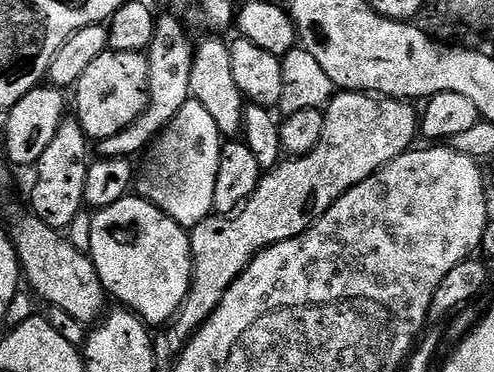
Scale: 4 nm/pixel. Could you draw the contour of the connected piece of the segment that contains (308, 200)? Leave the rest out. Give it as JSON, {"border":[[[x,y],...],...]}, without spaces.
{"border":[[[344,92],[332,95],[325,105],[323,112],[323,125],[321,126],[321,140],[313,146],[311,152],[303,156],[284,159],[270,171],[264,171],[259,177],[257,190],[230,216],[212,214],[190,229],[191,238],[191,288],[187,291],[185,302],[175,313],[173,327],[182,338],[195,335],[199,327],[205,323],[217,310],[223,295],[229,286],[253,262],[253,258],[269,246],[277,242],[285,242],[289,238],[297,238],[305,234],[320,218],[357,182],[365,182],[375,172],[380,172],[385,165],[393,162],[397,157],[404,156],[416,143],[415,132],[420,131],[421,120],[414,112],[410,103],[402,100],[389,100],[382,96],[365,92]]]}

